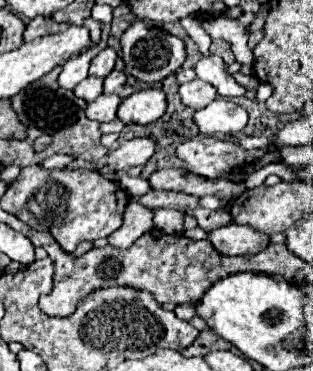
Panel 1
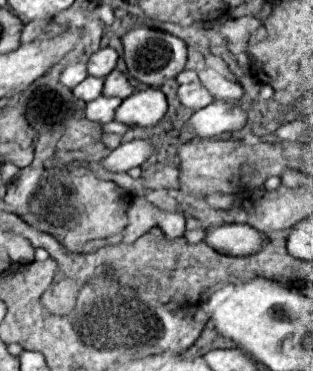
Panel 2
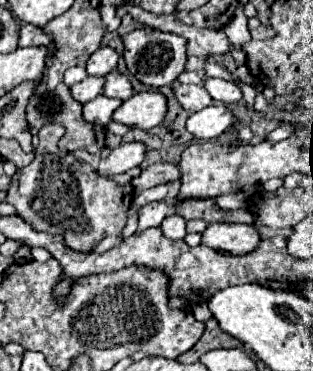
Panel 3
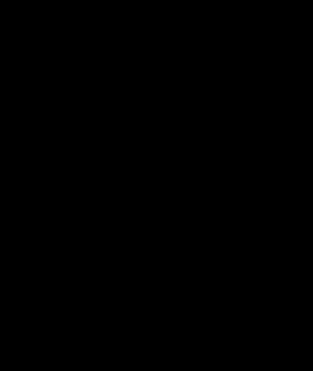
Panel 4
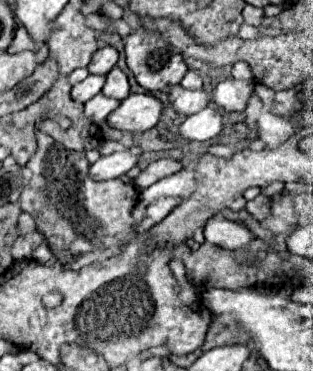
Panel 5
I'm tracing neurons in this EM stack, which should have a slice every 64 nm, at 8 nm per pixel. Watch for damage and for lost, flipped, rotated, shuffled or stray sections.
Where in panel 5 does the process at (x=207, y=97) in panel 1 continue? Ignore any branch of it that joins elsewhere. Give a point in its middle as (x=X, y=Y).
(x=185, y=103)

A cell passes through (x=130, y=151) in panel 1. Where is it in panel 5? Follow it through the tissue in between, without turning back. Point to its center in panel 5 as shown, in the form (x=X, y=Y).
(x=111, y=167)

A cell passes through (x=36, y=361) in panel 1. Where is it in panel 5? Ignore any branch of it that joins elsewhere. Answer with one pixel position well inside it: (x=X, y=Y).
(x=42, y=369)

